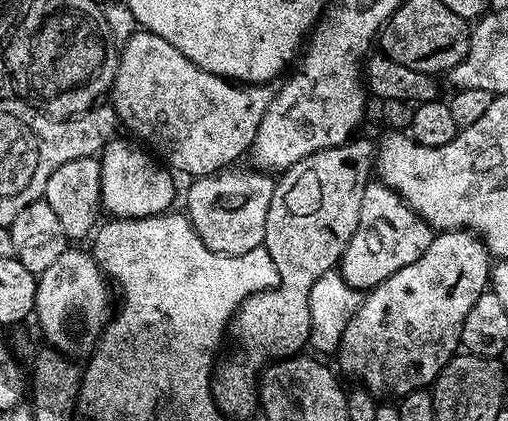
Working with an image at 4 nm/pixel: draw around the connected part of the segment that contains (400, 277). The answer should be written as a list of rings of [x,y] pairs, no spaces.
[[[447,230],[431,237],[430,247],[408,268],[392,272],[388,280],[374,287],[361,299],[359,308],[344,329],[337,346],[336,358],[342,365],[341,373],[358,374],[363,387],[371,392],[395,390],[398,396],[413,390],[433,387],[447,364],[459,353],[464,328],[464,316],[480,295],[487,293],[492,273],[492,255],[486,243],[469,230]]]

